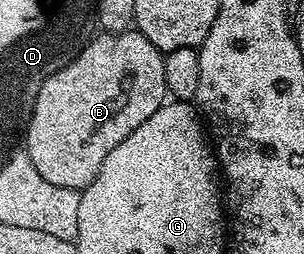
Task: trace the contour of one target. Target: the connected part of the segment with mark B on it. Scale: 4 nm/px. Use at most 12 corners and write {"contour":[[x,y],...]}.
{"contour":[[94,37],[45,82],[31,157],[82,191],[167,101],[162,51]]}

